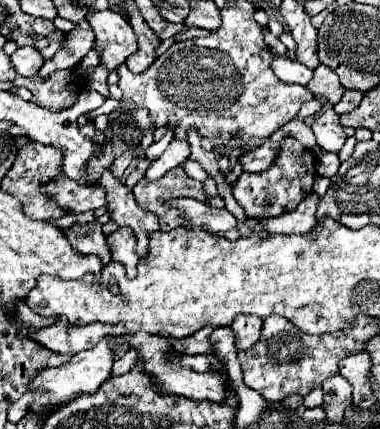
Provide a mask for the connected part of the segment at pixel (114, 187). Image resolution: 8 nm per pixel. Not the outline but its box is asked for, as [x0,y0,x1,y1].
[98,170,160,258]

